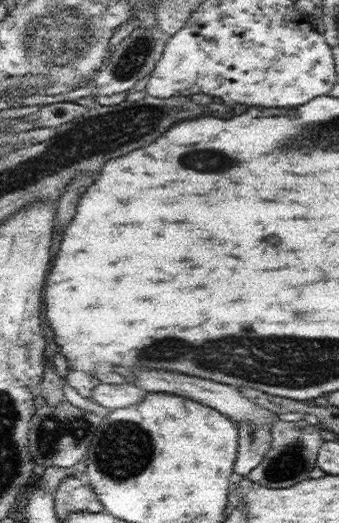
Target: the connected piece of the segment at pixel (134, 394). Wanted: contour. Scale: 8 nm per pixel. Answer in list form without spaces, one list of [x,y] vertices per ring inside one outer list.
[[[126,381],[118,384],[105,384],[100,382],[91,393],[91,400],[115,410],[140,403],[147,394],[145,389],[136,387],[132,382]]]

